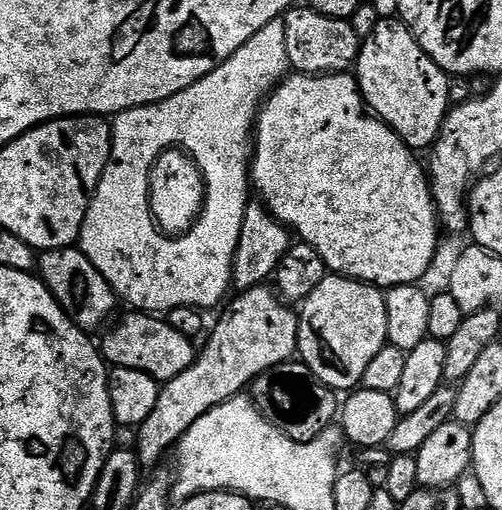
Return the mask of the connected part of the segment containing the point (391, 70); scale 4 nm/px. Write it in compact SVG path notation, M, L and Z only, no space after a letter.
M398 18L378 21L358 51L356 77L367 107L397 132L411 150L422 152L433 147L452 106L450 78L420 48L405 22Z

